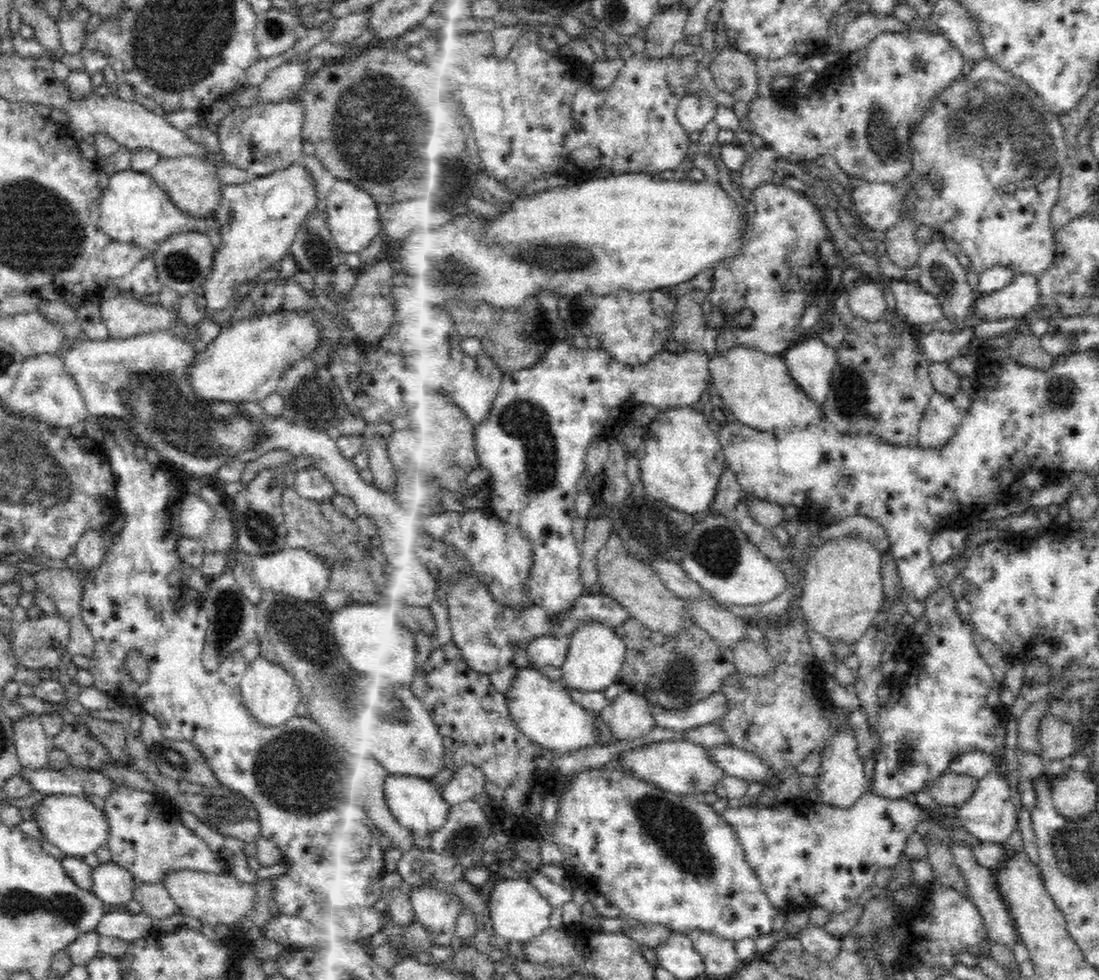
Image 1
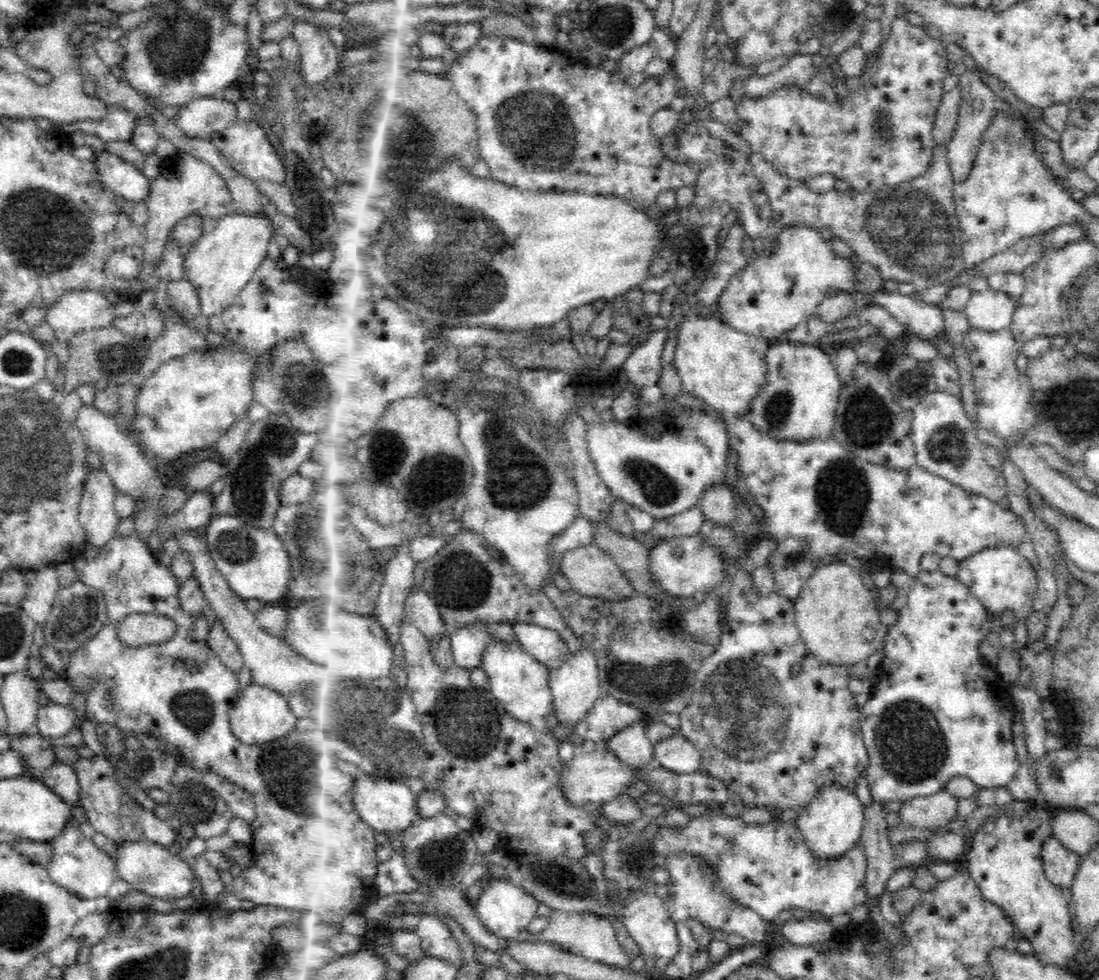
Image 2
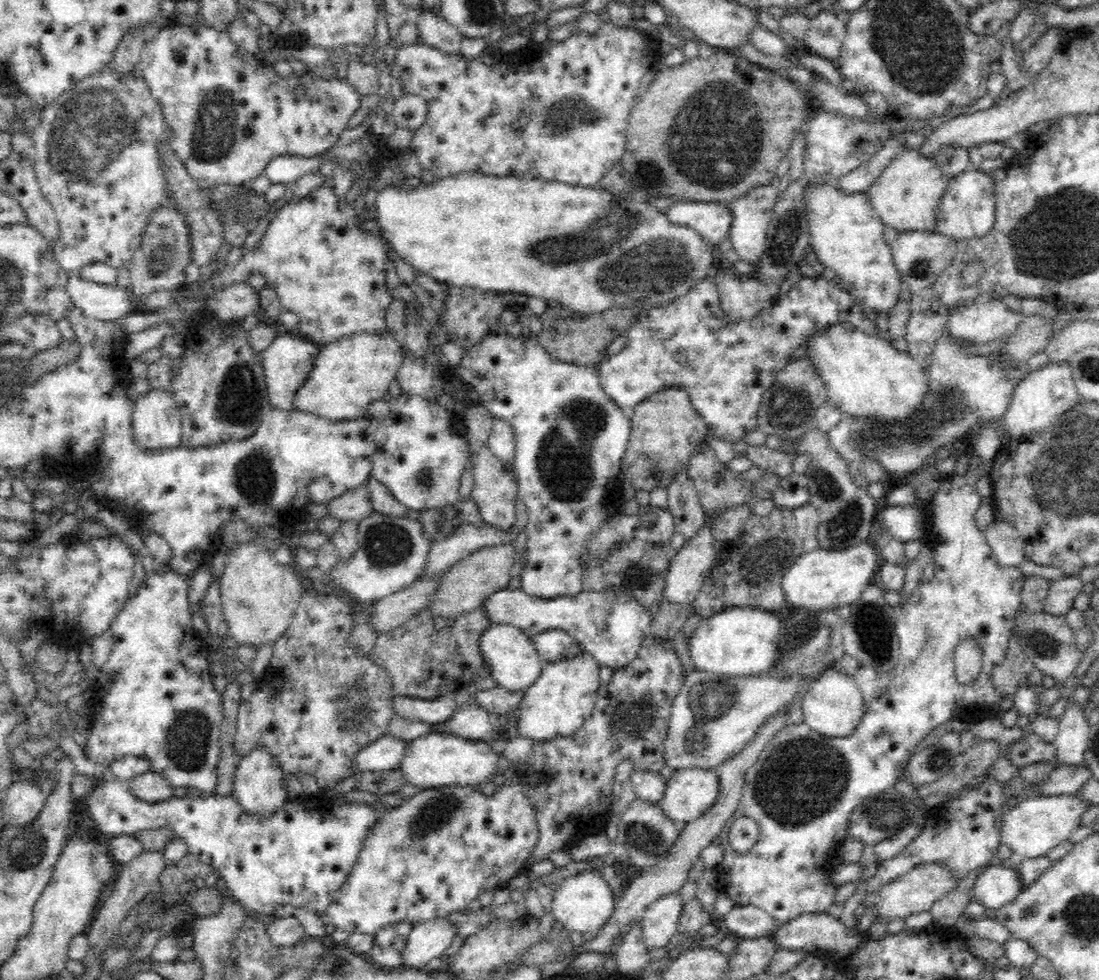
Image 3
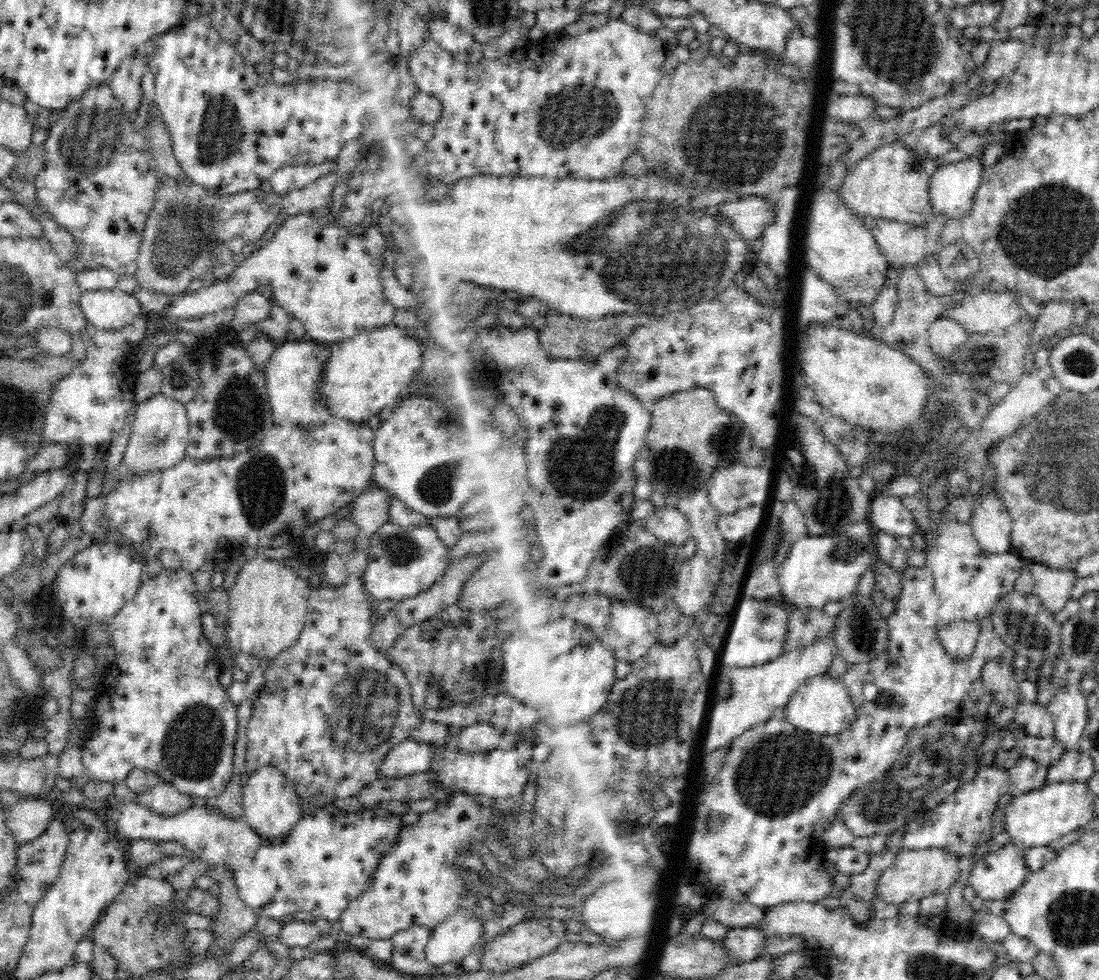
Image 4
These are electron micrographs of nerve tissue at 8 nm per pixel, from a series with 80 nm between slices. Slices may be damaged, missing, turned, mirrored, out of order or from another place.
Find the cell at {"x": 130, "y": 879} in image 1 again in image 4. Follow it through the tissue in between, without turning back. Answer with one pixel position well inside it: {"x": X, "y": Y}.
{"x": 994, "y": 877}

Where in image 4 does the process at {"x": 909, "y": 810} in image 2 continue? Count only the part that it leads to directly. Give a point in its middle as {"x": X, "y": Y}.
{"x": 162, "y": 797}

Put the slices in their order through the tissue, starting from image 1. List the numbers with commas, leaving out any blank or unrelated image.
1, 3, 4, 2

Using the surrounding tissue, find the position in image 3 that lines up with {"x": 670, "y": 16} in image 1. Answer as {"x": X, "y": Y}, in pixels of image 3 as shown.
{"x": 427, "y": 11}

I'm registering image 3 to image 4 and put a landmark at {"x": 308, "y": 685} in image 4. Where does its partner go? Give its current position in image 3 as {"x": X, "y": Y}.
{"x": 301, "y": 679}

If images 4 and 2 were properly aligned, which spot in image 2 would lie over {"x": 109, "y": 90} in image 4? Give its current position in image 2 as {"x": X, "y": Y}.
{"x": 992, "y": 91}

